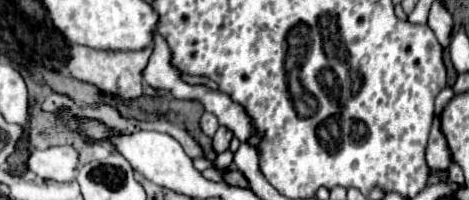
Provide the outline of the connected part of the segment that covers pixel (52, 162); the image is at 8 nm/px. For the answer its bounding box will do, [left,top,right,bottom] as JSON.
[26,146,78,182]

